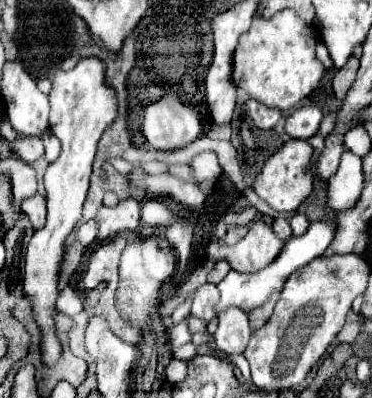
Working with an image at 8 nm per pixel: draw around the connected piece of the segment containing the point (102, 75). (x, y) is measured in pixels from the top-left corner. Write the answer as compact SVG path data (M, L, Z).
M82 58L72 70L56 72L52 80L50 98L50 130L60 138L62 152L56 162L52 162L44 174L46 198L48 198L48 220L46 226L34 232L26 250L26 274L24 292L32 298L36 322L44 334L42 354L44 362L50 366L60 358L60 342L54 334L52 312L58 298L58 266L64 254L64 240L72 232L74 224L80 220L82 204L88 192L88 180L92 172L92 162L96 156L96 146L102 132L114 122L118 110L118 96L114 88L106 84L106 64L98 58Z

